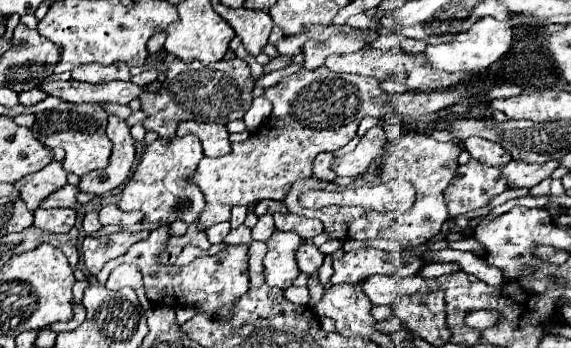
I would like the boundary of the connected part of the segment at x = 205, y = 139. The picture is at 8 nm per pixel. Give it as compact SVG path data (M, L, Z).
M183 121L177 129L177 135L197 135L203 143L203 153L205 157L221 157L229 153L229 131L225 125L217 123L197 123L197 121Z

